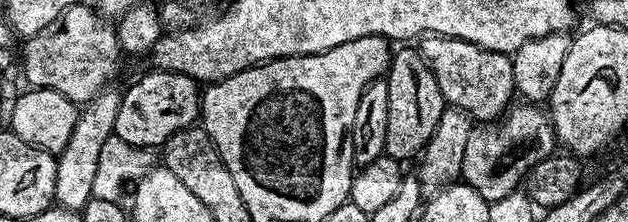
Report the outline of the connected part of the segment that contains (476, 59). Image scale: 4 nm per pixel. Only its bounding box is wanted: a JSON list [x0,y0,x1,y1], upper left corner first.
[421,35,516,125]

